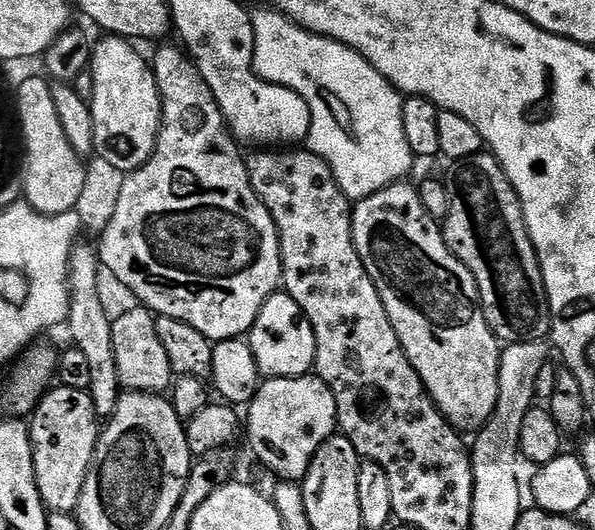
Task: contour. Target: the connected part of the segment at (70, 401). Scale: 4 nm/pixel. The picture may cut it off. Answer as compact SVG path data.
M57 385L41 397L30 418L34 472L38 492L49 511L72 514L85 497L84 485L88 482L88 469L96 454L96 441L102 438L92 397L87 390L75 390Z

